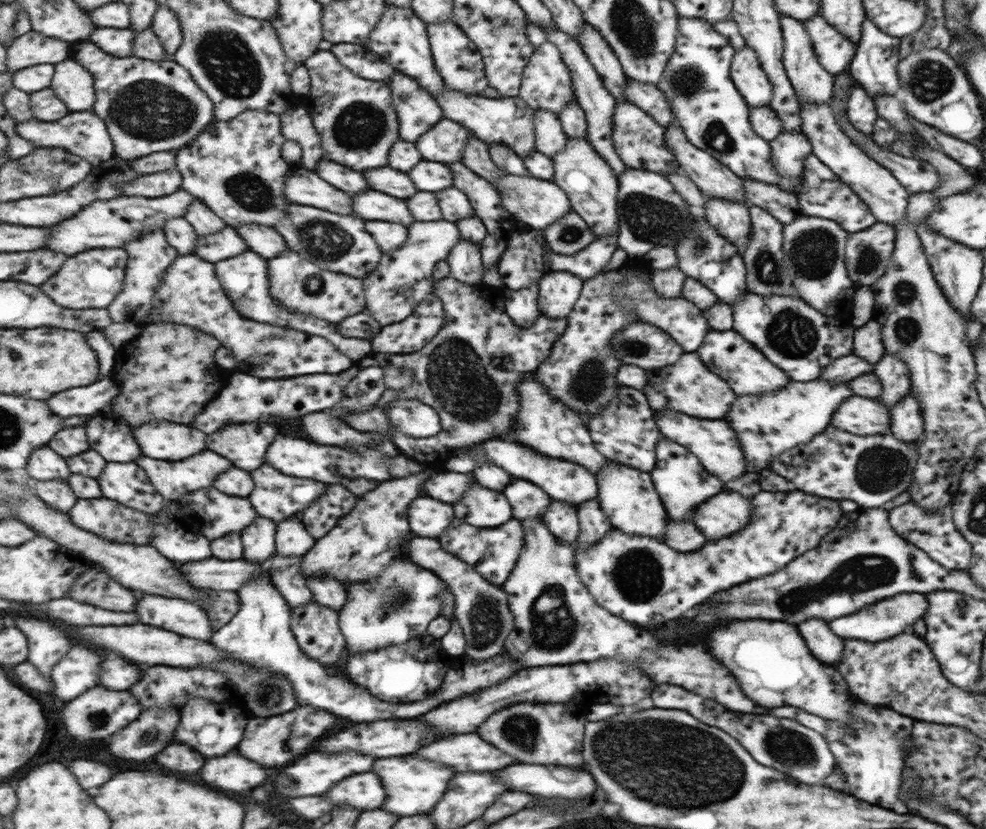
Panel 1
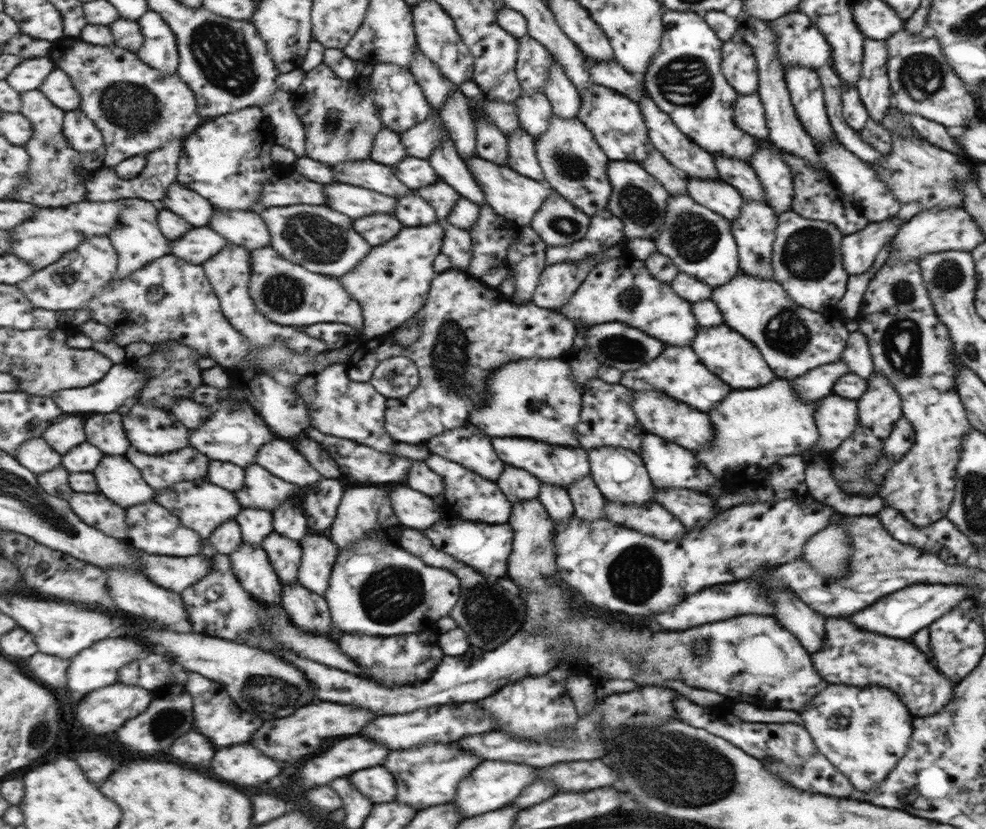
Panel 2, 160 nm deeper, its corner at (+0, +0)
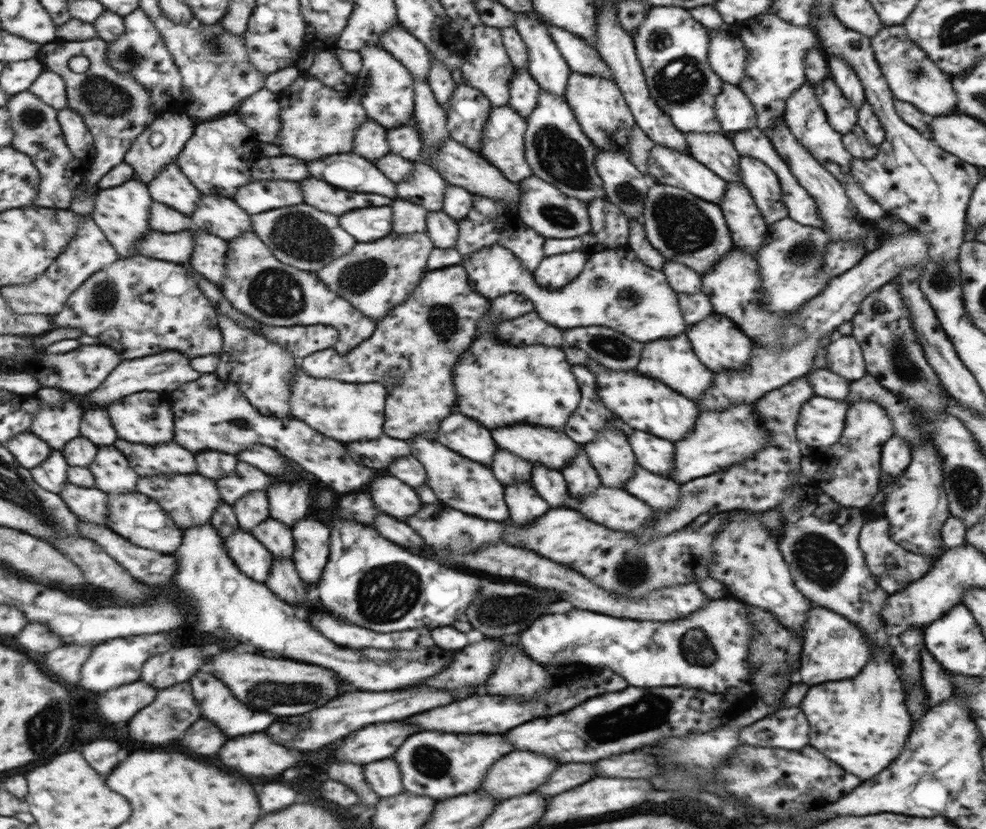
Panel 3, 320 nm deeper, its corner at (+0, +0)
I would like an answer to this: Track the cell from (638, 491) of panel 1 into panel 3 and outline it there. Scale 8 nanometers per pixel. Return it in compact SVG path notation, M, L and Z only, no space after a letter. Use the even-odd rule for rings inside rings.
M603 429L596 432L596 435L585 444L581 445L591 466L600 475L600 484L606 487L622 489L625 481L631 480L635 476L635 468L638 464L633 454L632 447L629 446L626 436L617 429Z

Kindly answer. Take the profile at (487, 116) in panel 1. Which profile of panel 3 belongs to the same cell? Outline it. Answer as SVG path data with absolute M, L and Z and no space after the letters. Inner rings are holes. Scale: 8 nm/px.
M393 25L381 37L380 46L411 72L413 80L423 80L427 83L429 53L418 38L411 36L401 25Z

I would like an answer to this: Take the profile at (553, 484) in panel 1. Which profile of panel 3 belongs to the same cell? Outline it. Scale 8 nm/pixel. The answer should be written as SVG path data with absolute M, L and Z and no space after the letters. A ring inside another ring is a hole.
M529 423L496 426L491 432L496 448L513 452L527 462L537 462L559 472L579 448L563 431Z

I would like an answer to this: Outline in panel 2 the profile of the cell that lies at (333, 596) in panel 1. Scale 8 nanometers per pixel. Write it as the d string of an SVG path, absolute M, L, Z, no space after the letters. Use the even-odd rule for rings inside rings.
M329 533L309 534L302 540L303 560L298 582L311 592L325 596L331 586L333 565L339 555L339 546Z

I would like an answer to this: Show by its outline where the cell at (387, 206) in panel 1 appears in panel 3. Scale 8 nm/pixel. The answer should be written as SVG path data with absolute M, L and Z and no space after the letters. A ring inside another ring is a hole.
M317 178L299 181L303 188L305 204L316 207L317 210L329 210L330 214L343 215L349 210L391 206L392 198L379 193L349 192L342 188L335 188L328 182L321 182Z

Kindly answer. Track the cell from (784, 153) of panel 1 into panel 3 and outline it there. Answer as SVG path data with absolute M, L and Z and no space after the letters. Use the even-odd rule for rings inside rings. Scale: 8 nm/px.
M743 156L738 160L740 184L752 195L765 223L771 225L788 217L788 210L781 201L780 181L775 171L760 159Z

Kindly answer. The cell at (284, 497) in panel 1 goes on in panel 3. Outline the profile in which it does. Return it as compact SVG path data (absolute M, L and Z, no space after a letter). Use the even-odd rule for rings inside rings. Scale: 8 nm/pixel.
M240 462L241 466L237 465L236 473L216 480L222 500L230 505L234 505L249 493L269 490L273 486L273 475L269 475L247 462Z

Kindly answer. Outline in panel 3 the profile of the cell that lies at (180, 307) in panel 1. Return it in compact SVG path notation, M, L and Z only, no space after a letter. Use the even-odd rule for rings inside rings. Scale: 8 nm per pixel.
M135 254L117 259L115 264L92 274L71 297L64 309L54 315L56 326L78 328L83 335L99 338L105 346L115 348L123 360L143 358L149 354L161 354L163 350L179 350L190 356L222 355L225 352L224 338L220 329L220 313L212 305L212 299L200 289L199 279L181 263L165 259L149 258Z

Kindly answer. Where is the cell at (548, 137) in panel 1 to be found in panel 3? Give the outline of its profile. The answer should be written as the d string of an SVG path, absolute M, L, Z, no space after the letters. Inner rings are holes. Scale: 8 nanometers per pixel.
M515 68L514 77L510 82L510 94L511 100L508 106L526 119L536 109L540 88L527 70L523 68L516 70Z

